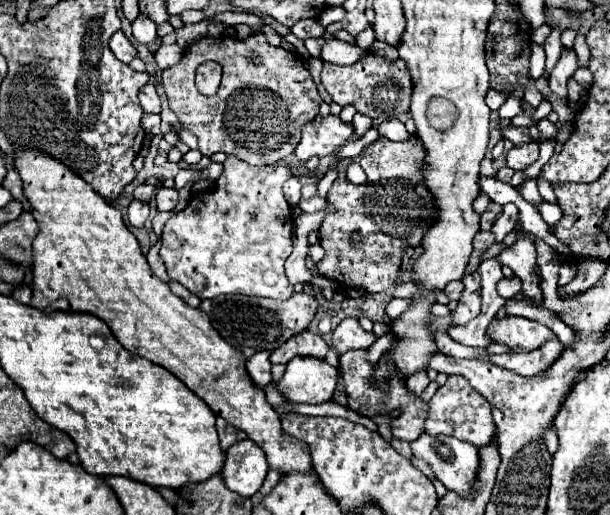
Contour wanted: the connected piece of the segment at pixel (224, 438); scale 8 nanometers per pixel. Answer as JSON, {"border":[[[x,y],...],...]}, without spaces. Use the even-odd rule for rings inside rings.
{"border":[[[217,416],[217,432],[219,432],[219,442],[221,442],[221,450],[225,452],[229,446],[233,446],[235,442],[245,440],[245,432],[233,428],[231,424],[227,424],[221,416]]]}

